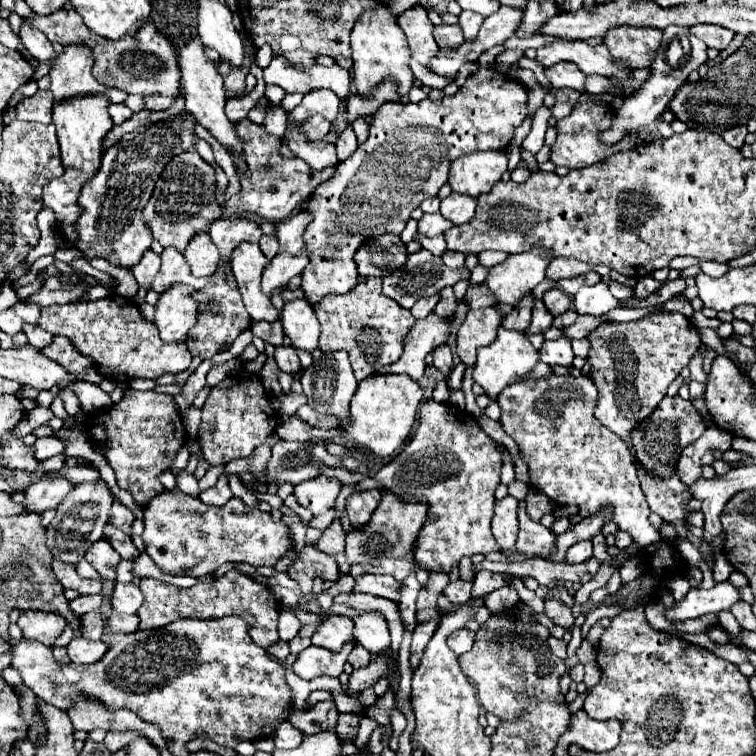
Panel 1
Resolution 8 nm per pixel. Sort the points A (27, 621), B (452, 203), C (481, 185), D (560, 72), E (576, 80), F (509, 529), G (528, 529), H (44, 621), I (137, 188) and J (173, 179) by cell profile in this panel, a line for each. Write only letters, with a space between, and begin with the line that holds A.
A H
B
C
D E
F
G
I
J

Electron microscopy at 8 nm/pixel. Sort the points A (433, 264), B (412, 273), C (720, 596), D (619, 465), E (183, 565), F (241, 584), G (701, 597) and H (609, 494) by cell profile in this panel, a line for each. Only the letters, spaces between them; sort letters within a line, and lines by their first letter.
A B
C G
D H
E
F

